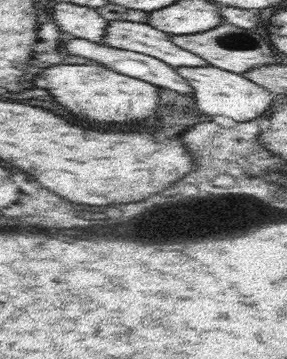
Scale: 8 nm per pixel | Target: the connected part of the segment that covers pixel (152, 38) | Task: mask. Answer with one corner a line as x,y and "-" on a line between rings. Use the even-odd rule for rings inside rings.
108,21
107,29
104,33
104,41
107,46
113,48
124,49
125,51
139,51
143,55
151,55
161,59
163,63
171,65
171,67
205,67
209,63
205,63
203,59
197,59
197,55
191,55
189,51
183,51
179,47
175,47
167,35
163,35
161,31
145,25
145,23
131,23
131,21

